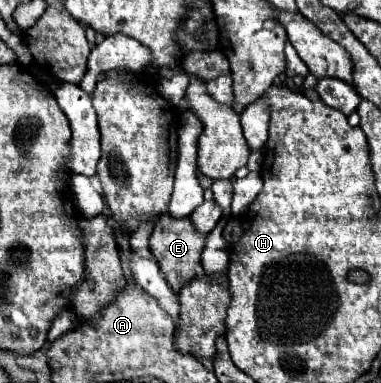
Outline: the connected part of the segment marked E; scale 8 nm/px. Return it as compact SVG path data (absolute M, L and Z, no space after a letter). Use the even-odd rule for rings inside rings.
M162 213L158 219L156 219L156 225L154 225L154 233L150 237L150 249L152 249L152 255L156 257L168 285L178 293L184 285L188 285L196 275L198 275L198 269L200 269L200 257L202 257L202 251L204 251L204 243L206 243L208 235L202 235L196 231L194 223L190 221L190 217L182 217L182 219L176 219L168 213Z

